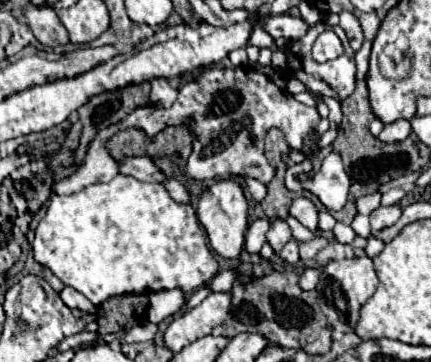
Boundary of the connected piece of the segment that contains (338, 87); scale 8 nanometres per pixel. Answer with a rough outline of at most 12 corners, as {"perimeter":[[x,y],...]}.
{"perimeter":[[316,23],[286,49],[288,77],[306,91],[342,101],[356,83],[354,51],[340,25],[340,59],[318,65],[310,57],[328,23]]}

